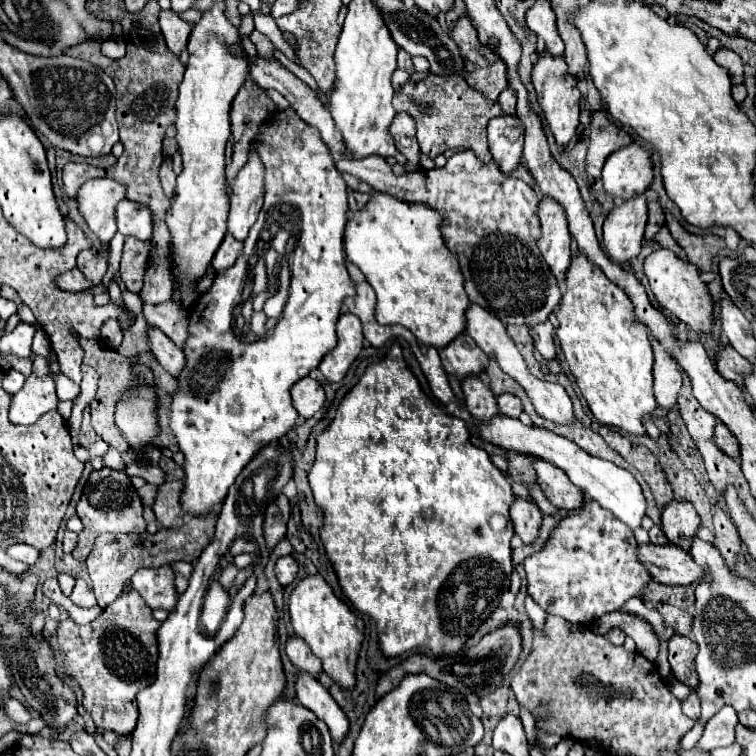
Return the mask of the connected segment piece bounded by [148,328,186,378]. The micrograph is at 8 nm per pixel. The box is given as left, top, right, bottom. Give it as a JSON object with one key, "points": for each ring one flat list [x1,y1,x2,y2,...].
{"points":[[158,328,154,330,148,330,148,336,150,336,150,346,152,346,152,352,156,356,156,360,174,376,174,378,180,378,180,370,182,366,186,366,186,356,184,352]]}

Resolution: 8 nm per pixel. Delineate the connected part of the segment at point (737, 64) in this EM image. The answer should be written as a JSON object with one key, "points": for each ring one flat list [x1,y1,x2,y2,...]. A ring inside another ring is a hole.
{"points":[[720,48,716,54,714,54,714,60,726,68,730,72,730,78,732,78,732,84,742,84,744,82,744,70,742,70,742,60,736,52,732,50,726,50,726,48]]}

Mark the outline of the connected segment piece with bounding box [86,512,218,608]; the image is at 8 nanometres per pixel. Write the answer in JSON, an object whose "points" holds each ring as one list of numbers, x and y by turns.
{"points":[[218,512,214,516,206,516,208,520,202,520,202,516,188,518,180,528,160,528,156,534,102,534,94,550,90,552,86,564,92,580,92,590,96,594,98,606,106,608,112,604,120,594,124,584,130,582,130,576,134,576,140,568,160,568,164,564,172,564,178,560,194,562,202,554,202,548,212,542,214,538,214,526,218,520]]}

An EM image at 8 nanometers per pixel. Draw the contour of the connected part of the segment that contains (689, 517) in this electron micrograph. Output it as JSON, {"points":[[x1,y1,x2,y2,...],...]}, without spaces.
{"points":[[672,500,662,510,664,536,686,552,690,550,698,526,700,526,700,516,694,512,694,506,688,504,686,500]]}

